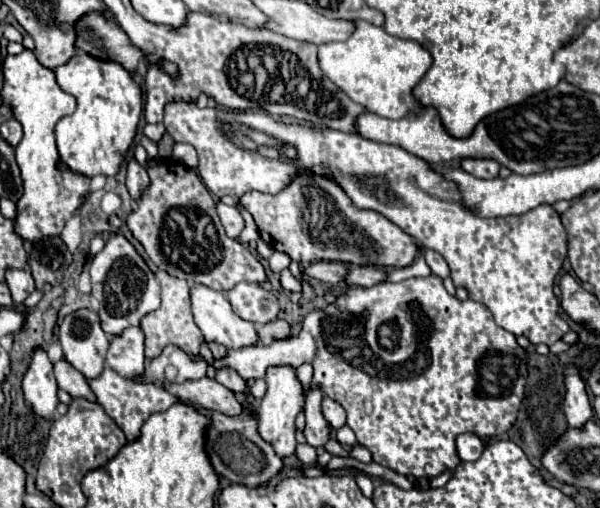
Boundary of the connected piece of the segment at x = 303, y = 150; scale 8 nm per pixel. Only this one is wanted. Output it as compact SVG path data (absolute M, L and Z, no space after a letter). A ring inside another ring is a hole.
M175 101L171 105L165 107L165 127L167 127L167 133L173 137L175 143L191 143L197 153L199 153L199 175L203 171L204 185L207 185L207 189L211 193L215 193L217 197L223 197L223 195L235 195L235 197L241 197L243 193L247 193L249 189L255 189L255 191L261 191L261 193L277 193L281 191L291 179L295 173L323 173L323 175L331 175L335 177L335 181L345 189L345 193L351 197L351 201L361 207L361 209L373 209L381 215L385 215L389 221L393 221L397 227L401 227L407 235L411 235L417 243L441 253L445 257L445 261L449 263L449 269L451 269L451 279L455 283L455 287L463 287L467 289L469 293L469 299L473 301L479 301L483 305L487 305L487 309L493 313L495 317L495 323L503 329L507 329L509 333L513 335L525 335L533 345L539 345L539 343L545 343L545 345L553 345L555 341L559 341L567 331L569 331L569 325L565 319L561 319L559 315L559 303L557 303L557 297L553 293L553 283L555 283L555 277L563 265L563 259L567 257L567 233L565 233L565 227L561 223L561 217L559 213L551 207L551 205L543 205L543 207L537 207L525 215L509 215L509 217L503 217L503 219L483 219L479 215L471 215L471 211L467 211L463 207L463 203L459 203L459 191L455 191L455 187L451 187L451 183L443 183L443 179L439 179L439 175L435 175L435 171L431 171L431 163L427 163L425 159L419 159L417 155L411 155L409 151L403 151L401 147L397 145L383 145L383 143L377 143L377 141L371 141L371 139L363 139L361 135L355 135L355 133L341 133L341 131L331 131L331 129L325 129L325 131L317 131L317 129L311 129L311 127L303 127L303 125L293 125L293 123L279 123L263 113L227 113L227 111L221 111L221 109L199 109L195 103L185 103L185 101ZM235 123L237 125L243 125L247 131L249 131L249 137L253 131L257 133L263 133L263 135L269 135L275 145L271 147L257 147L257 149L247 149L245 145L237 143L235 141Z

